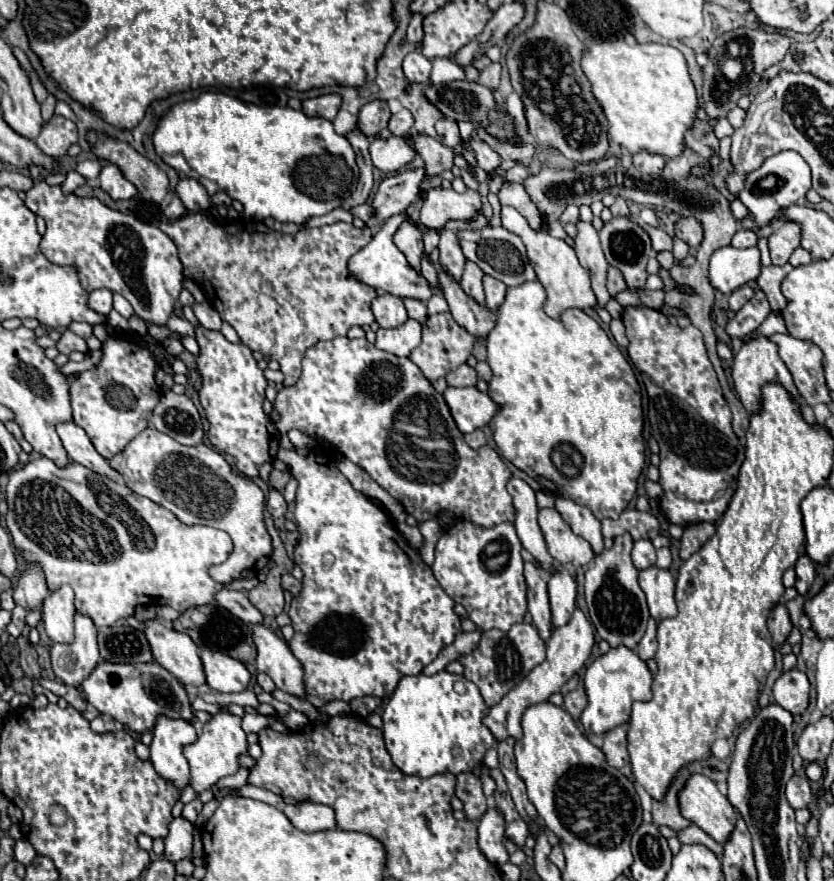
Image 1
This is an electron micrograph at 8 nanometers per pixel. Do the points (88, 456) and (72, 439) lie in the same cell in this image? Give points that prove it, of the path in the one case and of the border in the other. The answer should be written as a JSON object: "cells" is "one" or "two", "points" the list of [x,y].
{"cells":"one","points":[[84,445]]}

